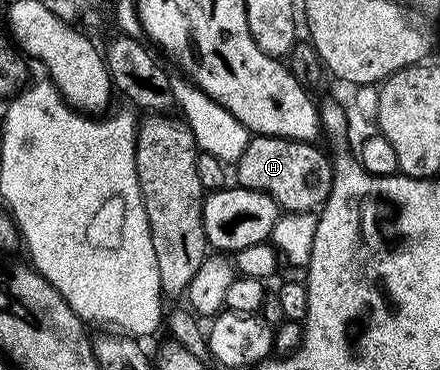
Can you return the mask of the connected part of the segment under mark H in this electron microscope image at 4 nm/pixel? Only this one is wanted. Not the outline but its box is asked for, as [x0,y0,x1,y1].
[236,136,334,213]

